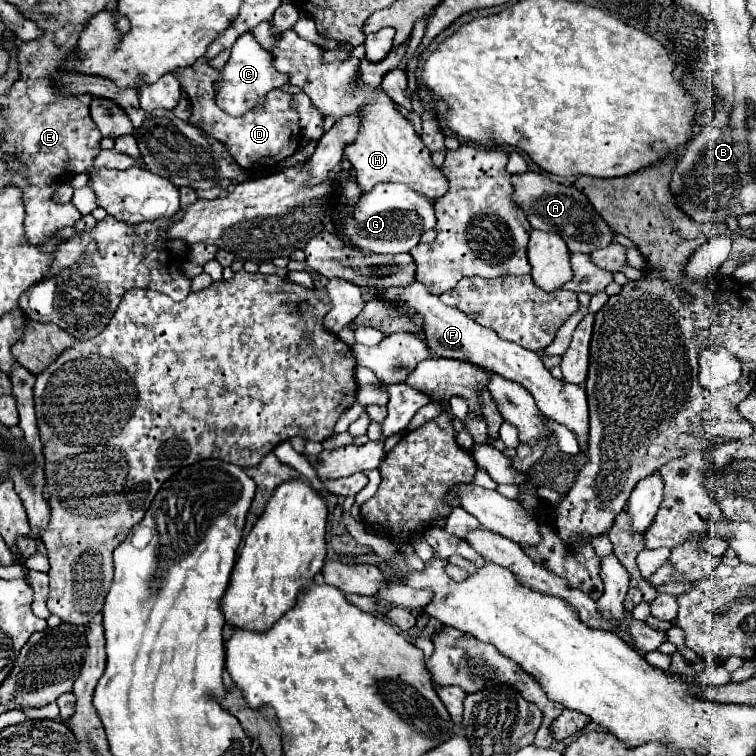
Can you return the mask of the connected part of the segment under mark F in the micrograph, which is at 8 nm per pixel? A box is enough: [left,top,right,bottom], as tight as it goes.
[376,280,588,452]

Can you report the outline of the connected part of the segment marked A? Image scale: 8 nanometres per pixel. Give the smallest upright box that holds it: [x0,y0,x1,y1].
[512,172,612,254]

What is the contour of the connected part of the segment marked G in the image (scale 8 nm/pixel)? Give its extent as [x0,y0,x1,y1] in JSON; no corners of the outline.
[344,182,436,254]

